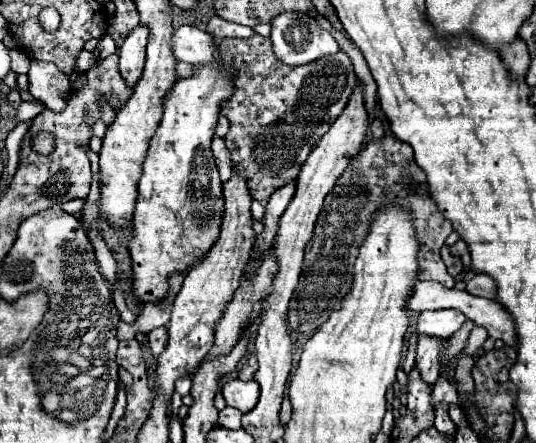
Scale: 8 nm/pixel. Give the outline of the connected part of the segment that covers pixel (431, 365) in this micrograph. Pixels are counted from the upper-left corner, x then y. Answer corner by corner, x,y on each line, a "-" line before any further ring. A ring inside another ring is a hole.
419,335
417,337
417,367
421,371
421,377
433,385
439,377
439,349
441,349
441,337
429,337

